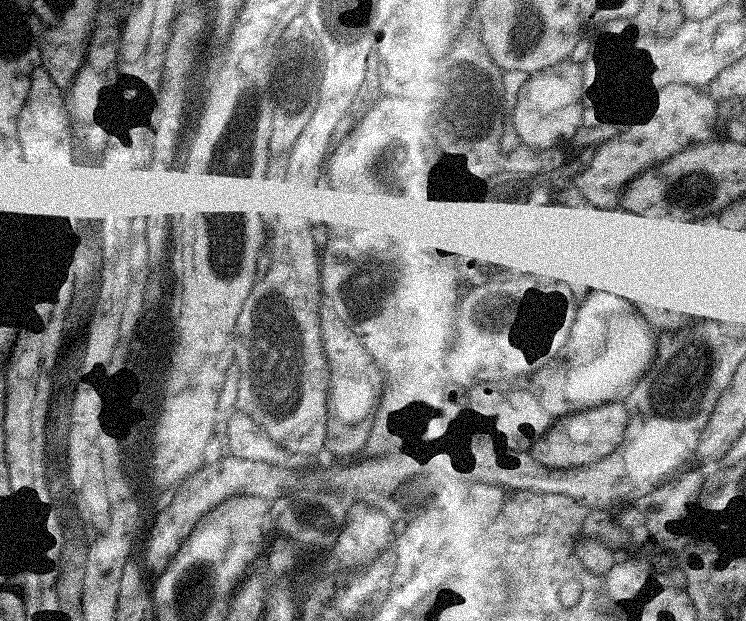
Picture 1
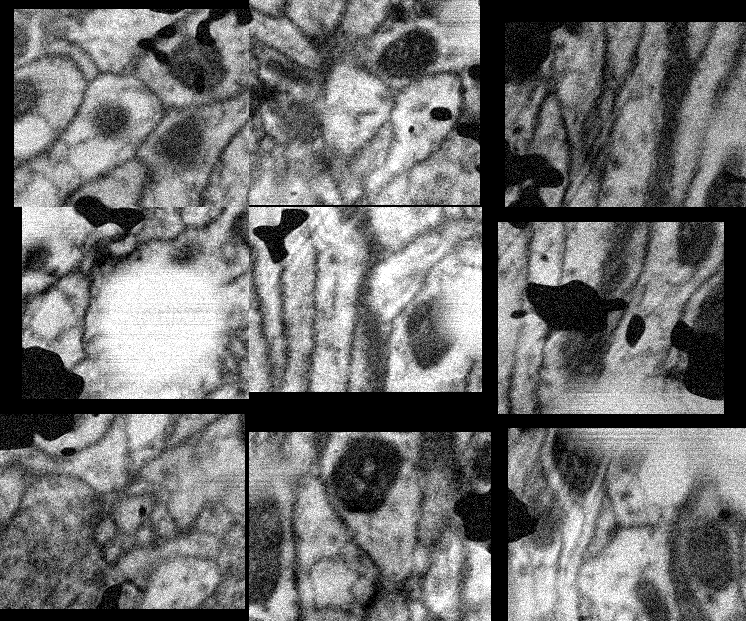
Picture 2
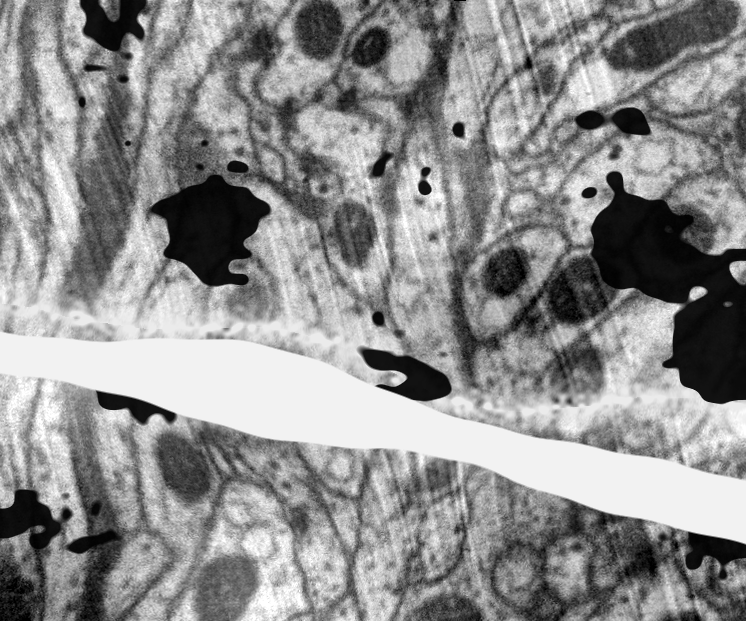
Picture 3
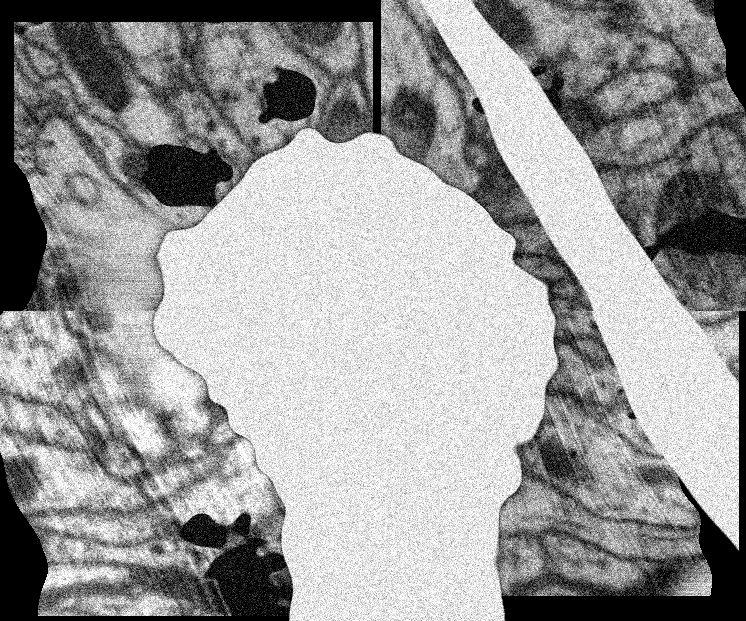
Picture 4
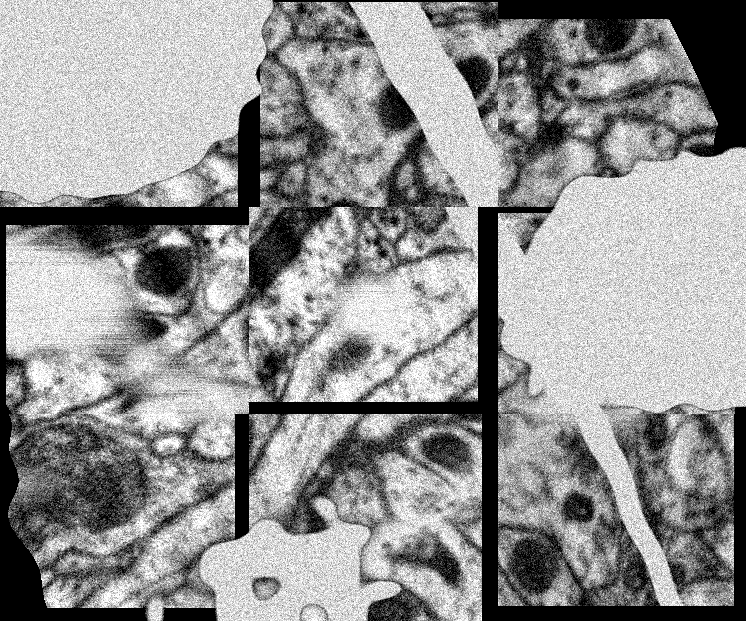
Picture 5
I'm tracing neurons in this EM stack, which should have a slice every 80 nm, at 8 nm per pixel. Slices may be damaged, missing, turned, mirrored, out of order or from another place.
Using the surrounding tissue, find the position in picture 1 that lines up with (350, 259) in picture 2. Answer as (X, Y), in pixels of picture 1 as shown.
(117, 529)

